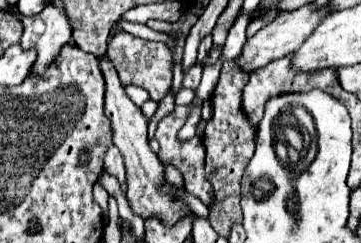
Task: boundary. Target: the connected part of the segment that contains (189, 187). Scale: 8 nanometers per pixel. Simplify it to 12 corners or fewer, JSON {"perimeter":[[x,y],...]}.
{"perimeter":[[189,105],[157,125],[157,157],[181,171],[185,191],[207,207],[213,187],[205,179],[205,147],[193,137],[179,141]]}

